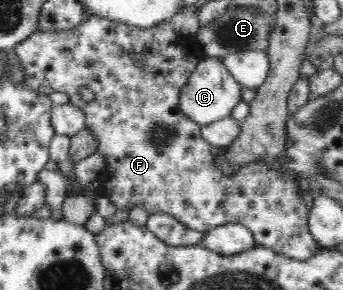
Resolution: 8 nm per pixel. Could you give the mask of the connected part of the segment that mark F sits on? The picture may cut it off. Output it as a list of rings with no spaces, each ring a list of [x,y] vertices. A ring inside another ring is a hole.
[[[87,17],[82,24],[76,26],[76,30],[72,31],[40,31],[34,32],[27,41],[16,46],[17,62],[22,66],[24,71],[24,85],[38,95],[50,95],[51,93],[65,93],[70,97],[70,103],[77,108],[80,108],[85,113],[84,123],[86,128],[92,130],[96,135],[98,146],[96,153],[106,157],[107,166],[103,174],[106,177],[106,182],[99,188],[103,194],[114,202],[116,208],[122,214],[138,204],[143,204],[148,214],[156,214],[157,212],[165,212],[172,215],[182,224],[198,230],[198,232],[208,232],[208,230],[216,229],[218,226],[230,225],[232,222],[245,226],[250,230],[256,242],[265,248],[271,249],[273,252],[283,254],[286,258],[293,258],[296,261],[309,260],[318,252],[318,243],[314,240],[313,235],[309,231],[308,216],[310,209],[302,200],[302,193],[298,191],[297,182],[286,181],[284,176],[281,176],[276,170],[269,168],[267,165],[260,166],[260,170],[248,170],[248,178],[240,178],[240,182],[224,182],[224,186],[220,186],[220,182],[216,182],[216,178],[212,178],[212,170],[208,170],[208,158],[212,158],[212,145],[208,143],[202,135],[200,135],[200,126],[195,122],[185,118],[180,111],[180,92],[182,87],[188,83],[189,77],[199,64],[198,58],[192,54],[190,56],[190,42],[187,36],[178,36],[172,28],[170,20],[160,22],[157,26],[152,26],[152,29],[140,29],[136,26],[124,25],[109,20],[109,18]],[[80,88],[90,88],[94,93],[94,100],[85,102],[79,96]]]

